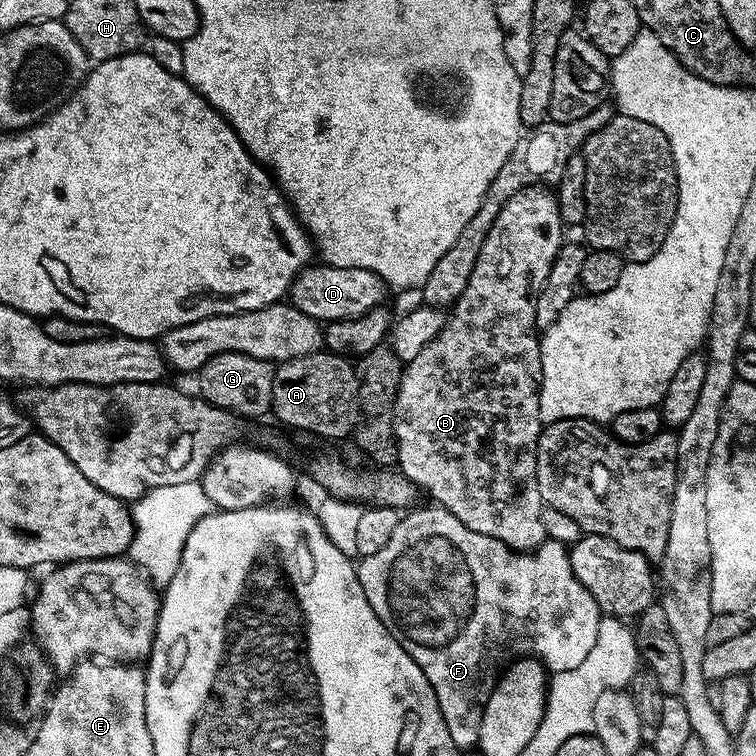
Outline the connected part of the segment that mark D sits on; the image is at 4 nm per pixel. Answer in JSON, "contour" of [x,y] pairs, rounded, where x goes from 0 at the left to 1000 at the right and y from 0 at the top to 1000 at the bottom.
{"contour":[[[427,347],[409,348],[386,369],[384,401],[410,421],[433,426],[435,423],[467,423],[485,413],[504,406],[516,382],[500,362],[478,354],[448,354]]]}

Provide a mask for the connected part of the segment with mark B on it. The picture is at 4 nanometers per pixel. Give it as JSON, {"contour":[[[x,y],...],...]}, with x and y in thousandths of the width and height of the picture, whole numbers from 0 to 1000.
{"contour":[[[704,243],[687,250],[661,276],[636,335],[622,361],[620,376],[595,407],[595,417],[589,422],[587,434],[561,462],[556,463],[546,478],[534,481],[534,493],[529,509],[524,512],[524,583],[526,585],[526,623],[550,640],[552,647],[567,651],[575,665],[589,672],[595,680],[608,684],[611,696],[632,701],[659,717],[664,717],[680,730],[704,730],[714,724],[722,713],[722,696],[717,696],[717,675],[722,671],[714,656],[709,636],[709,597],[717,557],[714,553],[714,444],[708,429],[708,407],[712,405],[713,386],[728,364],[734,339],[743,324],[741,315],[743,292],[741,274],[735,266],[734,253],[729,247]]]}

